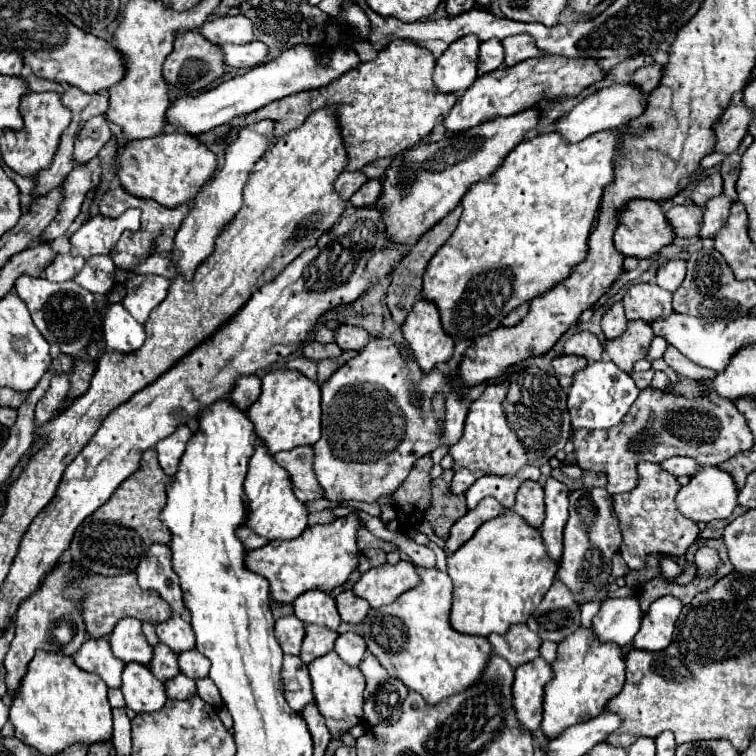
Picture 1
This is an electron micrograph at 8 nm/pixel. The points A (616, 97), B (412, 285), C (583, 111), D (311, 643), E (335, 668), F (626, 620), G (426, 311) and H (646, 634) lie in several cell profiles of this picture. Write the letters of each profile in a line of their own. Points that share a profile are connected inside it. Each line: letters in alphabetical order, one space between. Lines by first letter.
A C
B
D
E
F
G
H

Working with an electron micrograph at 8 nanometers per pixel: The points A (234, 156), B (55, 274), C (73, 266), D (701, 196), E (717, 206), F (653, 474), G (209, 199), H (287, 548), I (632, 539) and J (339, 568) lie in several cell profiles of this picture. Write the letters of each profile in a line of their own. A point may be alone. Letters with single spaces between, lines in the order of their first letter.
A G
B C
D
E
F I
H J

